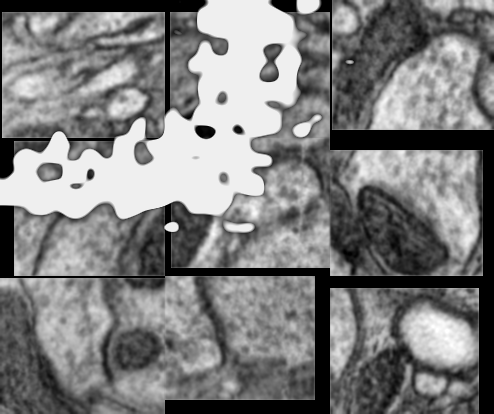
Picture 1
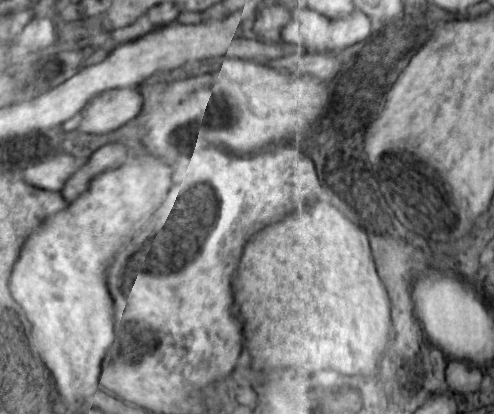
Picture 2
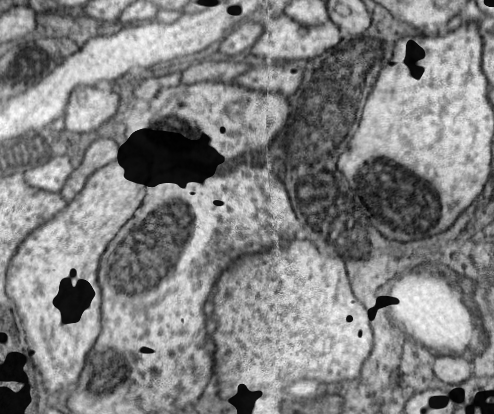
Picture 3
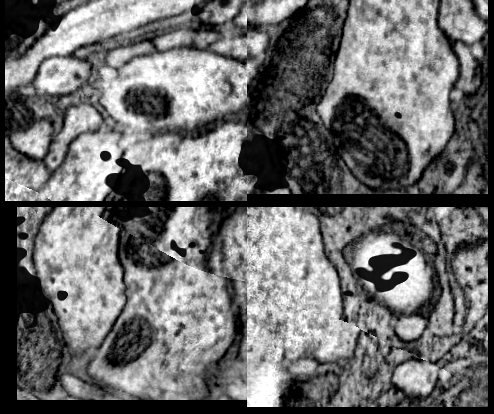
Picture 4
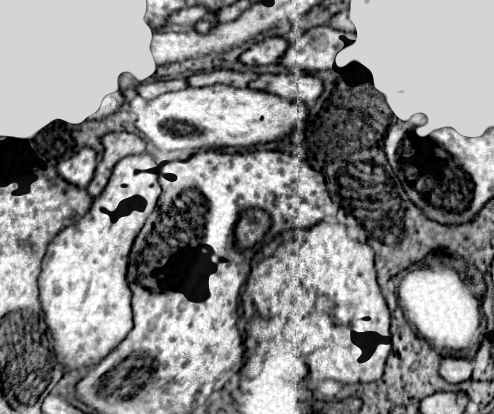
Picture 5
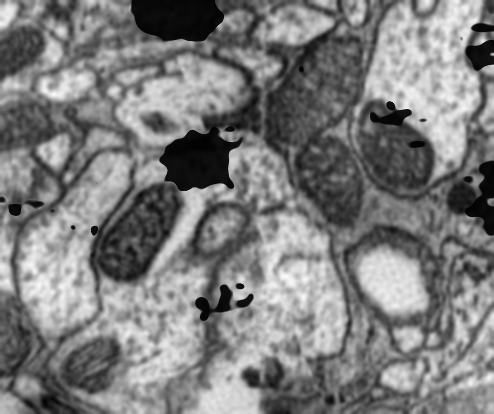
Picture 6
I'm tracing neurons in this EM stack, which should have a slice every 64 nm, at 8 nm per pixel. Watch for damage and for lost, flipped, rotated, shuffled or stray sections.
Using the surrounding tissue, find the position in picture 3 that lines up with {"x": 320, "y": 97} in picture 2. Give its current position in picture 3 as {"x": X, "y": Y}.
{"x": 289, "y": 112}

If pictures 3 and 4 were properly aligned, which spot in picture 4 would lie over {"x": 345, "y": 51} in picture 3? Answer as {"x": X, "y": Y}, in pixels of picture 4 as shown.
{"x": 312, "y": 9}

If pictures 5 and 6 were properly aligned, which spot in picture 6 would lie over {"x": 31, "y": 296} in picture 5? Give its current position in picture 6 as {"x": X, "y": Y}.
{"x": 3, "y": 276}

